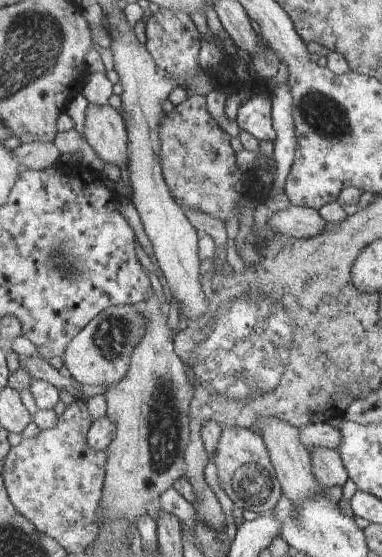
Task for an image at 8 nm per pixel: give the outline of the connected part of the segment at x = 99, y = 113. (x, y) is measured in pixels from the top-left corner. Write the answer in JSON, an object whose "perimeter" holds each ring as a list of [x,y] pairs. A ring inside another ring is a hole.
{"perimeter":[[[111,105],[91,106],[86,114],[86,140],[94,152],[103,162],[116,166],[117,168],[128,167],[130,165],[130,148],[128,128],[123,113],[113,109]]]}

